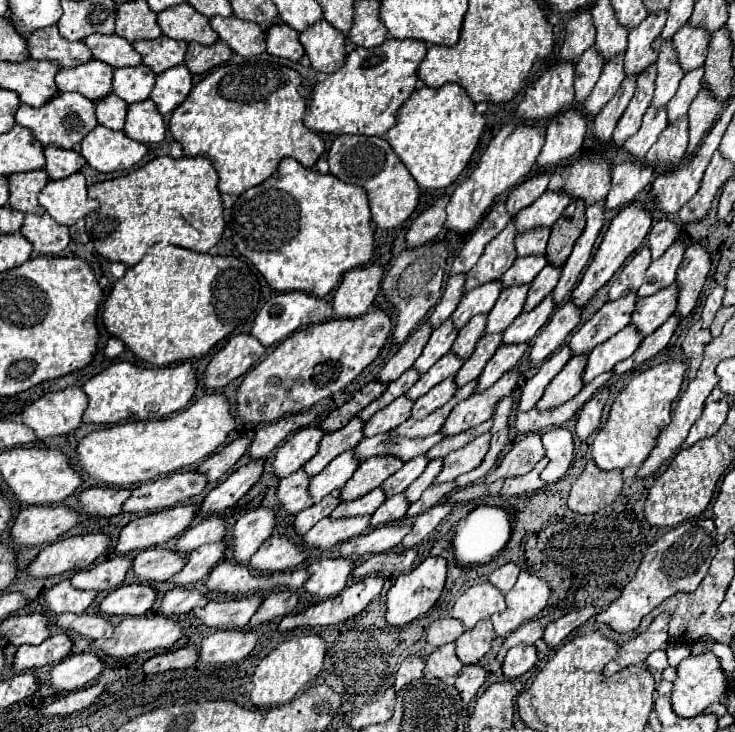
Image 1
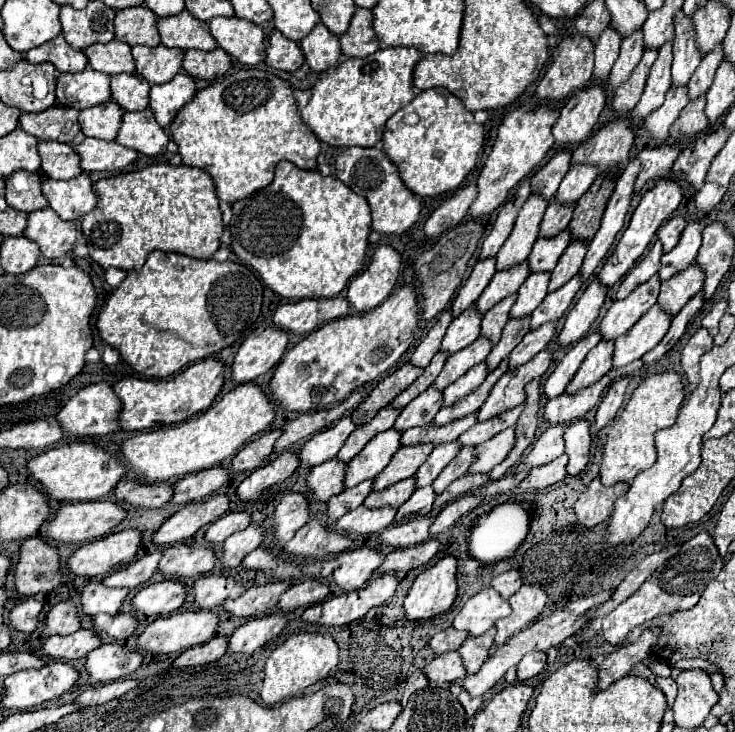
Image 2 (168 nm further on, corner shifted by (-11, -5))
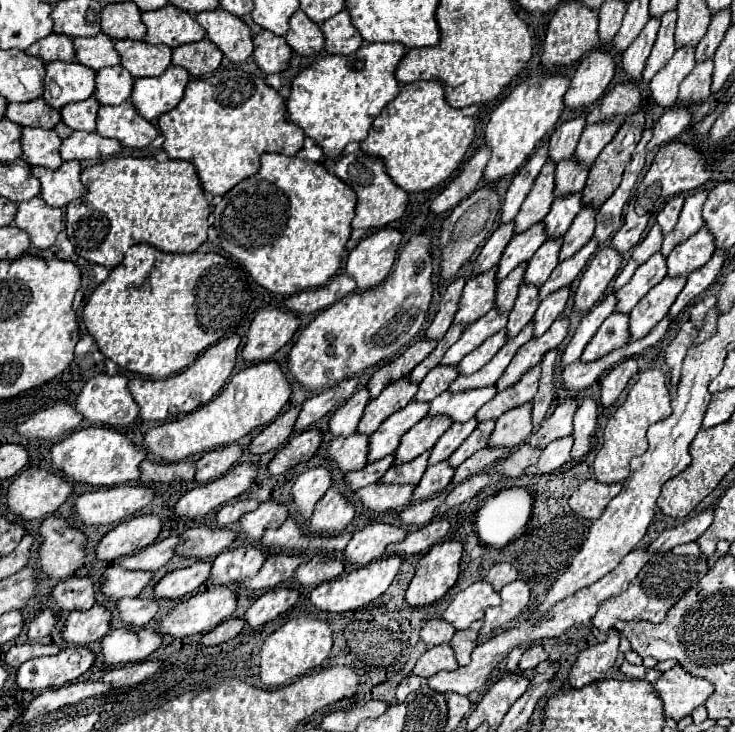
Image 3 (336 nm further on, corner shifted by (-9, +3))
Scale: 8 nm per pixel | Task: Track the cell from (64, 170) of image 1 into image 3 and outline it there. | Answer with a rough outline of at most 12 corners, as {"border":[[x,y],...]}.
{"border":[[23,129],[23,161],[61,167],[61,137]]}

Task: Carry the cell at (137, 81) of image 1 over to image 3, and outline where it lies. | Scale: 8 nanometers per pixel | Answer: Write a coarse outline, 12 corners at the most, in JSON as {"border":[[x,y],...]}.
{"border":[[115,65],[97,73],[101,105],[121,105],[133,93],[133,77]]}

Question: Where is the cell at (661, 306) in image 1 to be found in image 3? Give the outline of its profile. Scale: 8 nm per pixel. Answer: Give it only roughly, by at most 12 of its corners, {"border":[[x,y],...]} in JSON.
{"border":[[703,227],[669,253],[667,275],[689,277],[711,259]]}

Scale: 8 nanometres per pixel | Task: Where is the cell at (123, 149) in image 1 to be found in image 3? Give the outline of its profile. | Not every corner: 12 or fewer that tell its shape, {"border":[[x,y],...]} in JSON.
{"border":[[73,131],[61,145],[63,161],[113,157],[117,139]]}

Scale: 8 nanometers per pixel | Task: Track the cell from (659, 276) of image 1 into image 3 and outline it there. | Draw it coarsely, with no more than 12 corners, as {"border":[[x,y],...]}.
{"border":[[705,191],[685,199],[675,229],[663,239],[661,255],[695,235],[701,217]]}

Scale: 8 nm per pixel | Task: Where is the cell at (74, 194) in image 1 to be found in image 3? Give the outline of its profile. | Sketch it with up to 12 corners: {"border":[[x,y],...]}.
{"border":[[79,161],[57,171],[31,167],[41,197],[51,207],[67,207],[85,193]]}

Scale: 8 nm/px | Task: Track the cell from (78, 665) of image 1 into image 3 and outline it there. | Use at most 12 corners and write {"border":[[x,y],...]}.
{"border":[[129,627],[101,639],[107,667],[145,661],[161,637]]}

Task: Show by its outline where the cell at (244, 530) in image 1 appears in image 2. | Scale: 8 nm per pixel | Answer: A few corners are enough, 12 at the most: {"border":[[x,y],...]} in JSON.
{"border":[[287,493],[275,511],[275,545],[309,521],[303,493]]}

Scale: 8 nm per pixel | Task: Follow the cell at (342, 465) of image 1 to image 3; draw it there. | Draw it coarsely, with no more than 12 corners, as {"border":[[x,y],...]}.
{"border":[[411,401],[369,437],[367,463],[395,453],[429,403]]}

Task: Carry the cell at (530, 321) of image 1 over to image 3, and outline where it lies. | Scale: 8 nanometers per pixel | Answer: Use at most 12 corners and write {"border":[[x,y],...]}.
{"border":[[591,239],[571,259],[561,261],[539,289],[543,301],[571,285],[587,265],[597,241]]}

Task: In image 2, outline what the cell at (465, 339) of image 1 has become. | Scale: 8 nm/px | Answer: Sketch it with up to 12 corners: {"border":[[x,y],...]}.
{"border":[[517,295],[493,305],[481,323],[481,333],[493,343],[509,319]]}

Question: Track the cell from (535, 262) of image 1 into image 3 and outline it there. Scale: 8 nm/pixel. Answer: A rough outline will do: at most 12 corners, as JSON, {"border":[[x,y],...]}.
{"border":[[581,193],[553,201],[547,239],[561,239],[581,211]]}

